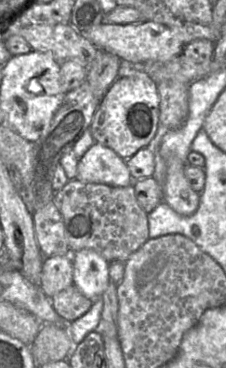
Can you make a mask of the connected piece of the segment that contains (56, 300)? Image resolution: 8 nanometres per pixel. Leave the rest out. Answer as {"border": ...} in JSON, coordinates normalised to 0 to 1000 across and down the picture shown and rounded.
{"border":[[[327,772],[226,807],[221,818],[283,878],[354,864],[412,826],[412,815],[363,799]]]}

